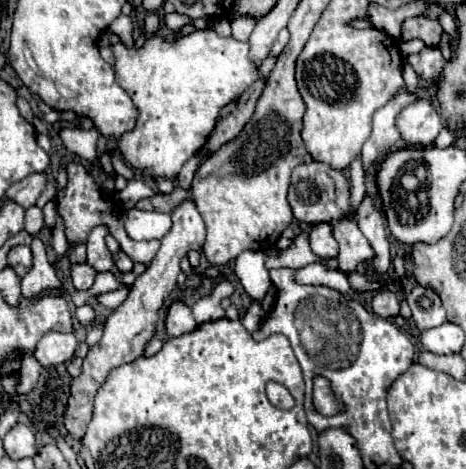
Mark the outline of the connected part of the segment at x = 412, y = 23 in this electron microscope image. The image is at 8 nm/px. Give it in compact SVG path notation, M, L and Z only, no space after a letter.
M415 16L411 20L403 22L401 28L401 40L409 40L409 38L421 38L425 40L427 46L437 46L441 40L443 28L437 20L429 20L425 16Z

